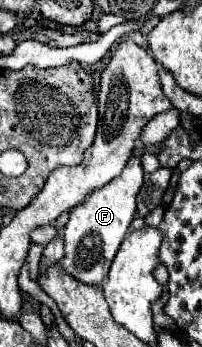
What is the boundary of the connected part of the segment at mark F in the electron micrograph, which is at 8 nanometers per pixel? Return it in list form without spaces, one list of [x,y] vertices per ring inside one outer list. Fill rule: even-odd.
[[[130,158],[126,168],[118,178],[108,182],[104,188],[94,190],[82,204],[70,210],[70,220],[64,228],[64,258],[60,268],[78,278],[84,284],[102,286],[106,272],[130,228],[130,222],[136,214],[136,194],[142,186],[142,166],[140,158]]]

